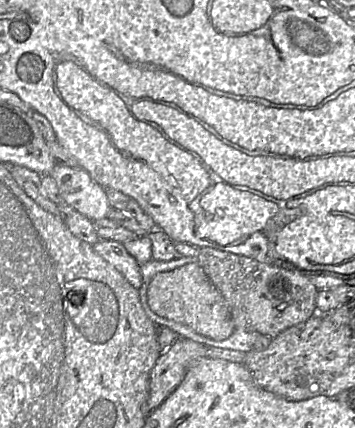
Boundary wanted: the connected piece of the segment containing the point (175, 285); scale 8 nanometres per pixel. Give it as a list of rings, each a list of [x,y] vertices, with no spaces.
[[[196,262],[157,273],[146,286],[146,303],[156,315],[185,324],[216,341],[228,338],[235,331],[225,300]]]

